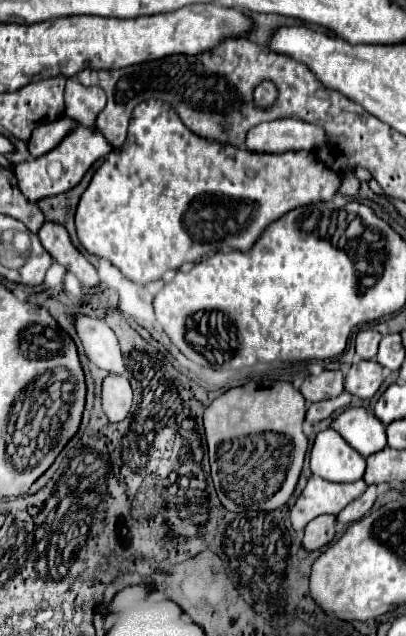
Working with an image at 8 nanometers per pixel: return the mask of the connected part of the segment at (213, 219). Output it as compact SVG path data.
M149 99L145 103L139 103L133 109L131 121L129 121L129 135L127 135L127 143L123 143L119 149L113 149L103 163L99 165L99 169L95 171L89 187L85 189L85 193L81 195L81 201L77 205L77 213L75 213L75 227L77 227L77 237L81 241L81 245L91 253L97 255L101 259L111 261L127 279L147 285L151 281L157 281L163 277L165 271L175 271L179 269L183 263L193 263L195 259L203 257L209 251L247 251L251 249L251 245L257 241L257 237L263 233L263 229L279 219L281 215L285 215L287 211L313 203L313 201L321 201L321 199L331 199L339 189L339 177L335 171L331 171L327 165L323 165L313 153L309 151L287 151L287 153L279 153L279 155L265 155L265 153L249 153L247 149L239 149L239 147L231 147L231 145L221 145L221 143L213 143L209 139L201 139L195 133L191 133L179 119L179 115L169 107L169 103L161 103L159 99Z

